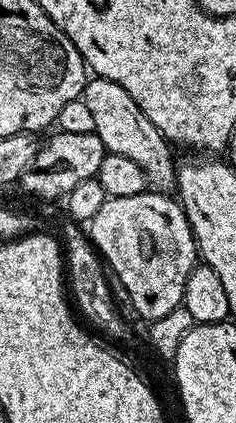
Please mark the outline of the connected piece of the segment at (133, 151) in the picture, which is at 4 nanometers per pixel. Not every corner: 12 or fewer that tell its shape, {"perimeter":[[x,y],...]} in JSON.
{"perimeter":[[94,76],[81,97],[110,154],[148,184],[176,184],[172,146],[121,85]]}

